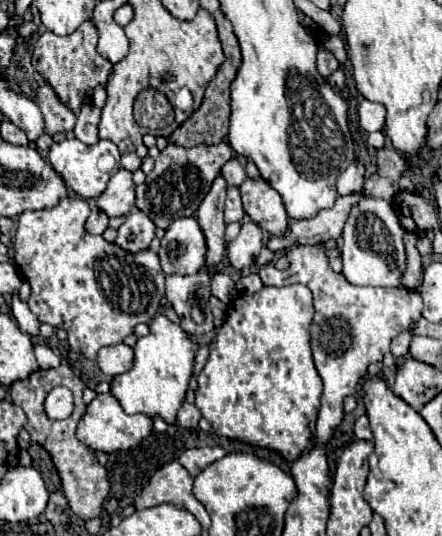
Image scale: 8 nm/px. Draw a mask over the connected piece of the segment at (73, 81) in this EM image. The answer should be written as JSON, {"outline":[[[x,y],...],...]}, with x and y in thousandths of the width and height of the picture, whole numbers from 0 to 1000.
{"outline":[[[206,37],[188,41],[161,67],[129,67],[120,60],[102,60],[75,93],[75,123],[79,131],[102,146],[133,181],[133,187],[165,205],[165,213],[179,209],[183,194],[206,187],[210,168],[219,160],[238,160],[256,119],[219,101],[219,52]]]}

